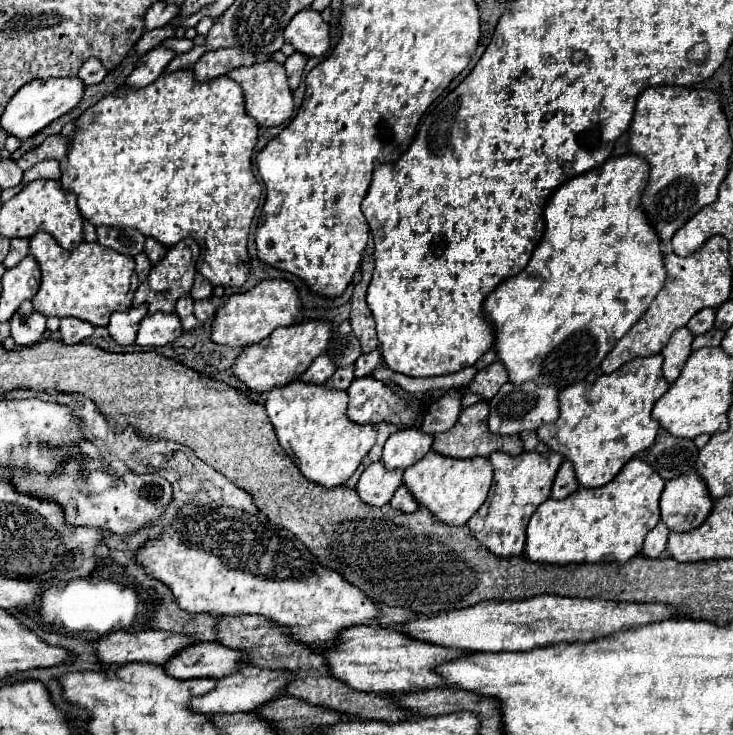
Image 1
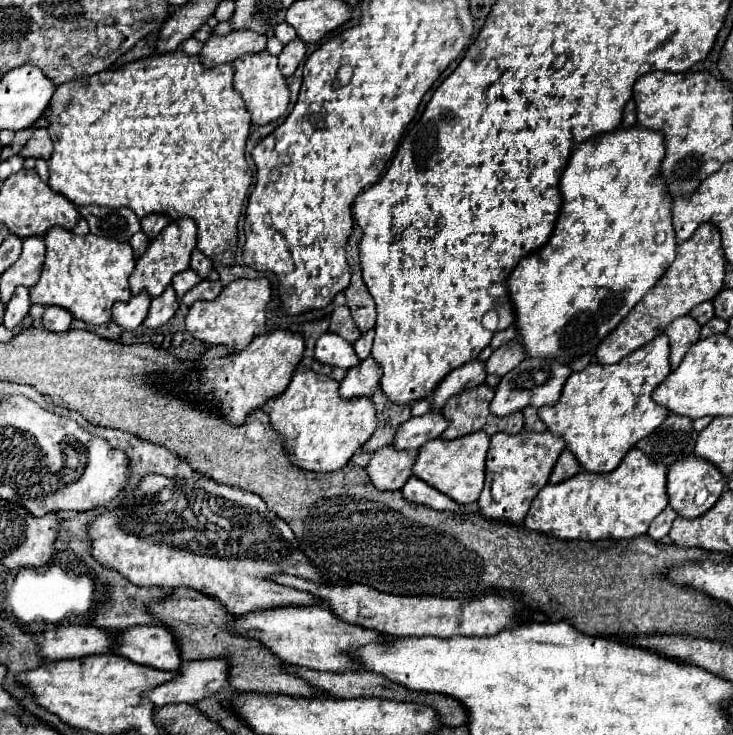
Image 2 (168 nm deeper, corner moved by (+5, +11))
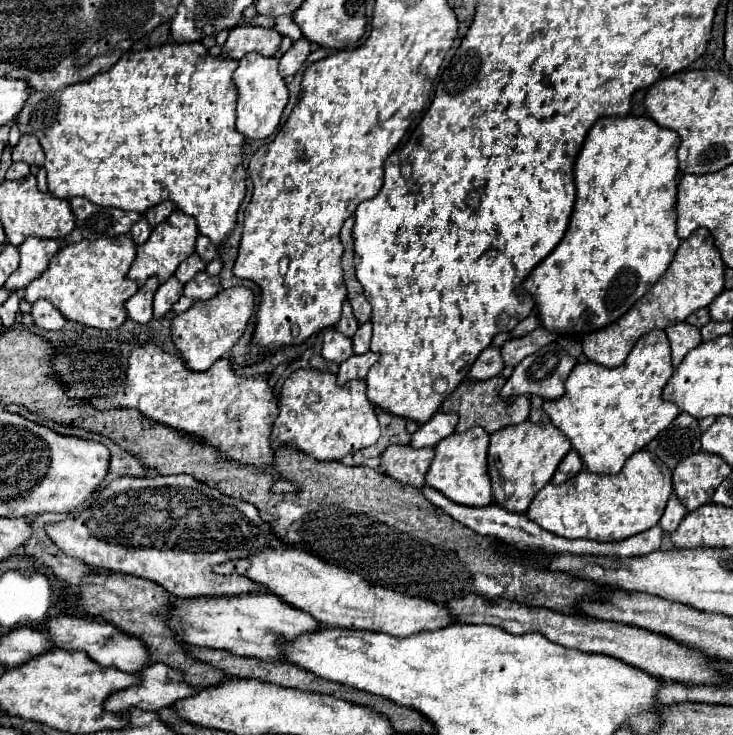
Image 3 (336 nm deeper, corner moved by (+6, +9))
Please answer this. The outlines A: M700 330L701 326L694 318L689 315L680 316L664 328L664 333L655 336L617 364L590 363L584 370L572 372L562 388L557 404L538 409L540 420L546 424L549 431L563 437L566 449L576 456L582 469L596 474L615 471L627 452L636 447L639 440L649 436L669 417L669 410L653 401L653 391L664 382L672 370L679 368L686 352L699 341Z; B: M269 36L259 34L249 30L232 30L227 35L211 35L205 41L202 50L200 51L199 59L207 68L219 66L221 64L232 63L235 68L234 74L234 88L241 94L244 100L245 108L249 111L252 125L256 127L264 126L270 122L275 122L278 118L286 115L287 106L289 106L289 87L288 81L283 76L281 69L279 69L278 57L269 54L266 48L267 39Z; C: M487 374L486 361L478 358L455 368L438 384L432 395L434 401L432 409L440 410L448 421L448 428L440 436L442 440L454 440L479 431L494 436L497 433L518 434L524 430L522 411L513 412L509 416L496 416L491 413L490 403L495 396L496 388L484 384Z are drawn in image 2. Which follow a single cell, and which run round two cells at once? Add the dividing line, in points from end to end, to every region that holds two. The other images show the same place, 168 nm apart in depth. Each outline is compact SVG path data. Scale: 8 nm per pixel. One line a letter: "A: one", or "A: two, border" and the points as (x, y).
A: two, border (664, 333), (669, 341), (669, 360), (672, 369)
B: two, border (264, 50), (243, 53), (232, 63)
C: two, border (483, 383), (455, 393), (444, 403), (441, 409)

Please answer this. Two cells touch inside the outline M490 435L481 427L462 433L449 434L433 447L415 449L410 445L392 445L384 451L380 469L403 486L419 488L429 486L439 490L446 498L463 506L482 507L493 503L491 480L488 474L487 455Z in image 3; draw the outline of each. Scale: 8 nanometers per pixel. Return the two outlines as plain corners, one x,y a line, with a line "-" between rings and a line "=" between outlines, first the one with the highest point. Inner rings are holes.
481,427
449,434
433,446
433,457
425,475
425,486
439,490
446,498
463,506
482,507
493,503
487,455
490,435
=
392,445
381,454
379,468
403,486
421,489
432,457
433,447
415,449
410,445

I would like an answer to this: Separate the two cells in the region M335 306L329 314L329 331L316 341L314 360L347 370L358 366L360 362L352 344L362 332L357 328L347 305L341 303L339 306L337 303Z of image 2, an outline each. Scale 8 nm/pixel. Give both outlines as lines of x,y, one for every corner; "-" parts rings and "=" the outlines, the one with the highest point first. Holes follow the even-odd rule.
337,303
335,306
332,313
329,314
328,332
337,334
348,340
349,344
353,344
361,336
362,332
357,328
347,305
341,303
341,306
339,306
339,303
=
325,332
316,342
314,360
331,367
339,366
345,370
358,366
359,357
353,345
345,338
332,332

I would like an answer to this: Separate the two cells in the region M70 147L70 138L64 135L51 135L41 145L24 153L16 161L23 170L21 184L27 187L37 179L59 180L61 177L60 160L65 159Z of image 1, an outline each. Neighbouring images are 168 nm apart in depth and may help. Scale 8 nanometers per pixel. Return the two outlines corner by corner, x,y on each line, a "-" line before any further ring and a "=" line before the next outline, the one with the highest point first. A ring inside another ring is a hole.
61,134
51,135
51,137
45,139
41,145
37,145
37,147
34,147
31,151
24,153
16,163
20,169
26,171
36,163
41,163
41,161
45,161
46,159
55,159
59,162
66,158
69,147
69,137
=
46,159
41,163
36,163
32,168
23,171
21,184
27,187
29,183
37,179
59,180
61,177
60,162
55,159

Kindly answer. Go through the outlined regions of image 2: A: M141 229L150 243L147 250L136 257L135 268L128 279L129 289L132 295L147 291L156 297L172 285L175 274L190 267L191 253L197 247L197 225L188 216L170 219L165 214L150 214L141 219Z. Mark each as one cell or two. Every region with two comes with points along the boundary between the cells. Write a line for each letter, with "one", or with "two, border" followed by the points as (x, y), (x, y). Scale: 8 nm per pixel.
A: two, border (170, 219), (161, 231), (150, 241)

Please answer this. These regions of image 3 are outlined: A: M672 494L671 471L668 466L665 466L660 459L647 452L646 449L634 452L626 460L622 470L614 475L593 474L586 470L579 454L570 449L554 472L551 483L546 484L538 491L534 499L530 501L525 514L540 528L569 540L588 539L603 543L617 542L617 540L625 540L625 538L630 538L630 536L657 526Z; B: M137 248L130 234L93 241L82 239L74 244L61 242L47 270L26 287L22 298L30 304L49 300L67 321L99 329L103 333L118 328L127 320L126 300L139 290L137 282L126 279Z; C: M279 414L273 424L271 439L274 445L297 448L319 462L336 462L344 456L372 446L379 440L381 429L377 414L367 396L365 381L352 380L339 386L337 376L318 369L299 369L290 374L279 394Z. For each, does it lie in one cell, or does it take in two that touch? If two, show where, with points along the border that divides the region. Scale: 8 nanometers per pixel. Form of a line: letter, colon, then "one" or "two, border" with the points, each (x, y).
A: two, border (585, 469), (582, 469), (562, 483), (550, 483)
B: one
C: one

